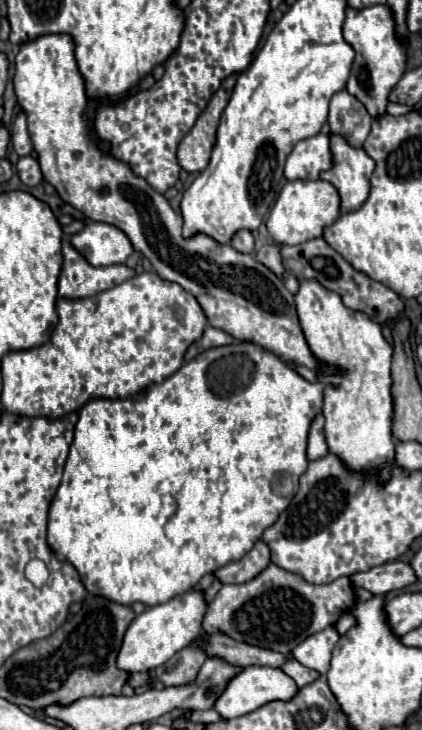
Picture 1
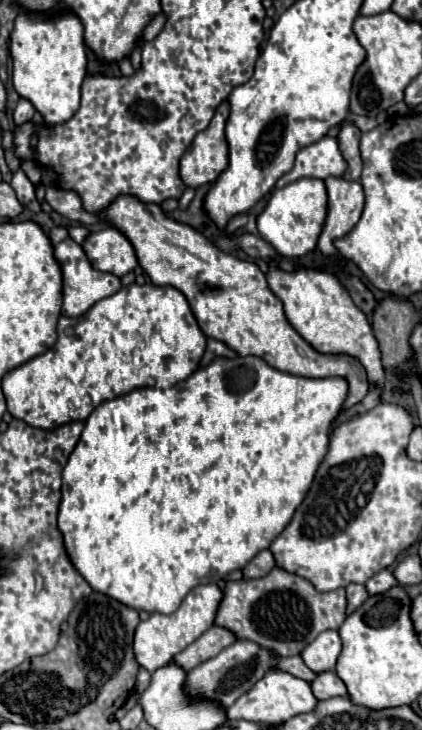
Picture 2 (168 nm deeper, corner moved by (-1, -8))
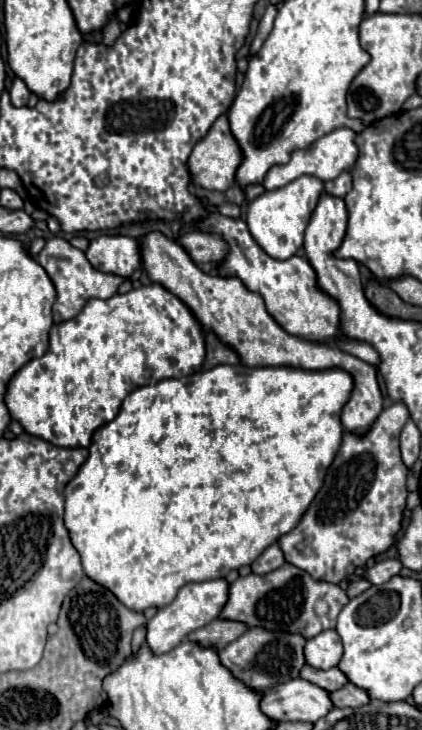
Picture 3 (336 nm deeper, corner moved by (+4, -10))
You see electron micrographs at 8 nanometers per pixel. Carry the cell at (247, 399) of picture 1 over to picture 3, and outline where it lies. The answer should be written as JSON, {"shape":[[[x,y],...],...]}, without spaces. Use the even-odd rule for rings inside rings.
{"shape":[[[239,363],[239,365],[217,365],[217,367],[209,369],[209,371],[197,371],[197,373],[189,375],[189,377],[181,377],[181,379],[163,379],[163,381],[157,381],[157,383],[151,383],[151,385],[145,385],[145,387],[137,387],[135,391],[131,391],[131,393],[125,397],[125,401],[123,401],[123,405],[121,405],[117,417],[115,417],[113,421],[105,423],[103,427],[99,427],[99,429],[93,433],[93,441],[91,441],[91,445],[89,445],[89,457],[87,457],[85,463],[79,467],[79,471],[75,473],[75,477],[65,485],[65,491],[63,491],[63,495],[65,495],[65,515],[63,515],[65,527],[67,527],[67,531],[69,531],[69,537],[71,537],[73,547],[75,547],[75,549],[79,551],[79,555],[81,555],[81,563],[83,563],[85,575],[87,575],[89,579],[93,579],[95,583],[101,583],[105,589],[113,591],[113,595],[115,595],[125,607],[129,607],[131,611],[145,611],[145,609],[149,609],[149,607],[157,607],[157,609],[159,609],[159,607],[169,605],[169,603],[175,599],[177,591],[179,591],[183,585],[187,585],[187,583],[199,583],[199,581],[221,579],[221,577],[225,577],[225,575],[227,575],[229,571],[233,571],[233,569],[239,569],[239,567],[243,567],[243,565],[251,565],[251,563],[257,559],[257,555],[261,555],[261,551],[265,551],[265,547],[273,545],[281,535],[289,533],[289,531],[299,523],[301,515],[305,513],[305,509],[307,509],[309,503],[313,501],[315,493],[319,491],[319,487],[321,487],[321,483],[323,483],[323,477],[325,477],[325,473],[327,473],[327,467],[331,465],[331,461],[333,461],[333,457],[335,457],[335,453],[337,453],[337,449],[339,449],[339,445],[341,445],[343,425],[341,425],[341,421],[339,421],[339,415],[341,415],[341,407],[343,407],[343,405],[347,403],[347,399],[349,399],[351,389],[353,389],[353,379],[351,379],[351,375],[349,375],[347,371],[341,371],[341,369],[305,371],[305,369],[291,369],[291,367],[247,367],[247,365]]]}

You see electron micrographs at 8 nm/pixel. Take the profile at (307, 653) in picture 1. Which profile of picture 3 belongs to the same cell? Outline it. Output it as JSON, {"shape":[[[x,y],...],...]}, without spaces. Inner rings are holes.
{"shape":[[[321,631],[321,635],[305,643],[305,661],[315,669],[331,669],[339,663],[343,655],[341,637],[337,631]]]}

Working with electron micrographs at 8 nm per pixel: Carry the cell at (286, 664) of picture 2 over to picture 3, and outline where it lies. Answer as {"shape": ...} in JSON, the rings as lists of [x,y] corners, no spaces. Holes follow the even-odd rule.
{"shape":[[[305,665],[301,669],[301,679],[325,689],[325,691],[335,691],[339,687],[343,687],[347,683],[347,677],[341,673],[339,667],[331,667],[329,671],[319,671],[319,669],[313,669],[309,665]]]}

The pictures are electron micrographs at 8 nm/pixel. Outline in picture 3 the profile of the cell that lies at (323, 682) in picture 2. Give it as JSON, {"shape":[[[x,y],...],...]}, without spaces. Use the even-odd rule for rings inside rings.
{"shape":[[[347,683],[345,687],[341,687],[341,691],[331,691],[329,697],[333,699],[335,707],[361,707],[361,705],[369,703],[367,693],[361,691],[361,689],[357,689],[351,683]]]}

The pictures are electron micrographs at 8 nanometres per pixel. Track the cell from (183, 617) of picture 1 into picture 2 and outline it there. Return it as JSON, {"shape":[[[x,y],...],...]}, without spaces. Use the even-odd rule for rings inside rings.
{"shape":[[[206,583],[206,585],[196,585],[194,589],[190,589],[190,593],[184,597],[182,605],[174,613],[170,615],[152,613],[150,619],[142,621],[136,627],[136,635],[134,635],[136,661],[142,667],[146,667],[150,673],[158,669],[158,665],[166,665],[166,661],[170,661],[176,653],[180,653],[186,645],[190,645],[190,641],[198,639],[206,629],[210,629],[220,601],[222,601],[220,587],[216,583]]]}

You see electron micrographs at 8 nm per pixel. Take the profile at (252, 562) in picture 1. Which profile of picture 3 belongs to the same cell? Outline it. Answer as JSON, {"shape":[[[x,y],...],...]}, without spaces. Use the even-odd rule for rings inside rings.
{"shape":[[[269,545],[253,563],[251,563],[251,571],[255,573],[255,575],[265,575],[265,573],[269,573],[269,571],[275,571],[277,567],[281,567],[285,563],[285,559],[283,559],[283,553],[281,553],[281,549],[279,549],[279,545]]]}

